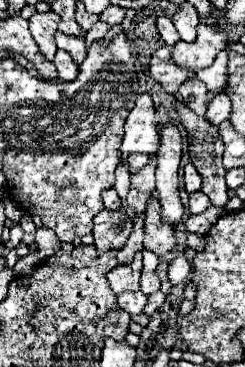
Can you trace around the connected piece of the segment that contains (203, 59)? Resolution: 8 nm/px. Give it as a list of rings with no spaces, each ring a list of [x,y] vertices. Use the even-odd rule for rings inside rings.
[[[199,23],[197,27],[197,39],[193,43],[179,41],[173,45],[171,61],[177,67],[197,71],[203,67],[209,67],[215,59],[215,55],[227,47],[227,33],[221,29],[213,29],[205,23]]]

